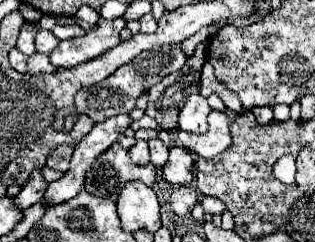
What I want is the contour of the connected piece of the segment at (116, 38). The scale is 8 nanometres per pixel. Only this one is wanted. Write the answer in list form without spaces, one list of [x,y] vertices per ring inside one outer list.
[[[100,18],[98,28],[86,32],[80,38],[62,40],[56,50],[50,54],[50,62],[58,68],[74,68],[88,60],[102,56],[104,52],[112,50],[120,42],[120,32],[126,26],[122,18],[118,20],[104,20]]]

